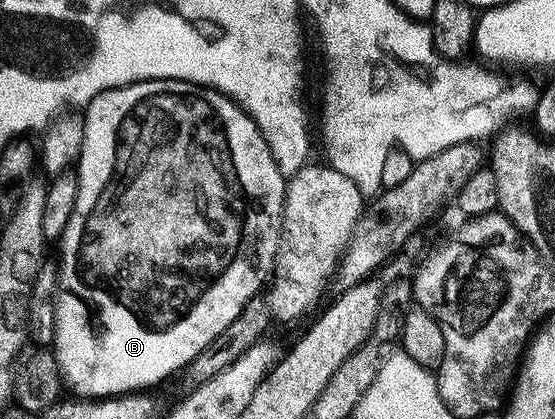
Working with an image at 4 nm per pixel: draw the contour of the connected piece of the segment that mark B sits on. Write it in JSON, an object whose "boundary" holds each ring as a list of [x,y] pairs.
{"boundary":[[[145,80],[142,84],[132,84],[129,88],[114,88],[111,92],[100,94],[95,100],[90,101],[84,112],[84,121],[86,133],[84,134],[83,152],[81,161],[76,168],[78,173],[78,201],[75,202],[75,212],[72,214],[71,220],[68,222],[60,241],[60,247],[62,248],[60,250],[61,256],[58,256],[60,265],[58,270],[59,284],[57,304],[55,306],[55,340],[52,345],[52,351],[58,360],[59,370],[65,387],[69,391],[71,388],[74,391],[73,395],[75,397],[83,400],[109,400],[116,396],[133,396],[135,394],[149,393],[151,390],[154,390],[150,388],[164,383],[169,376],[174,376],[177,372],[185,373],[193,360],[200,354],[204,354],[204,350],[208,350],[208,346],[212,346],[212,342],[216,342],[216,338],[220,338],[220,334],[224,334],[224,330],[228,330],[228,326],[232,326],[232,322],[236,322],[236,318],[240,318],[240,314],[246,309],[248,302],[255,300],[261,293],[258,291],[262,287],[262,291],[267,287],[268,281],[271,279],[277,265],[278,241],[282,238],[282,207],[285,204],[288,180],[287,177],[282,175],[282,171],[278,169],[274,155],[268,150],[268,142],[262,137],[262,131],[258,129],[256,122],[244,109],[239,108],[228,97],[221,96],[219,92],[211,92],[209,88],[197,88],[194,84],[189,84],[183,80]]]}

